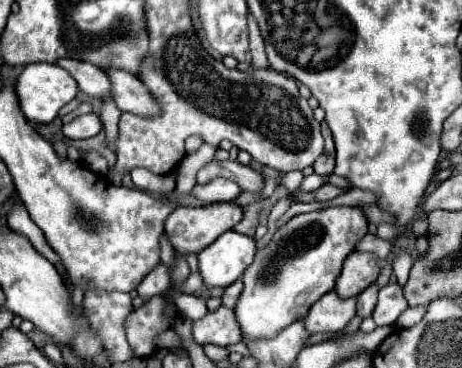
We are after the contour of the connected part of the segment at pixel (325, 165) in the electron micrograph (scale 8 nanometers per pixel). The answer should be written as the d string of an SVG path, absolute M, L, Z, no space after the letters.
M321 122L321 128L323 128L323 138L325 138L325 150L315 160L313 170L315 170L315 174L329 176L329 174L333 174L333 168L335 168L335 146L333 146L333 136L331 136L329 126L325 122Z

